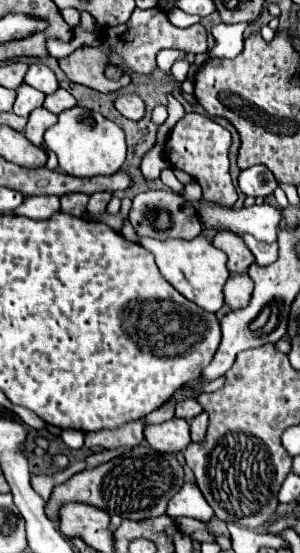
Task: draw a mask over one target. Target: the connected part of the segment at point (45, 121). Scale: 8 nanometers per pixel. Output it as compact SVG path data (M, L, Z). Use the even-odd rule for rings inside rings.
M36 108L36 110L28 116L28 126L26 126L26 130L24 130L26 138L28 138L32 144L42 146L42 144L44 144L44 132L46 132L50 126L54 126L56 120L58 120L56 114L48 112L48 110L44 110L44 108Z

